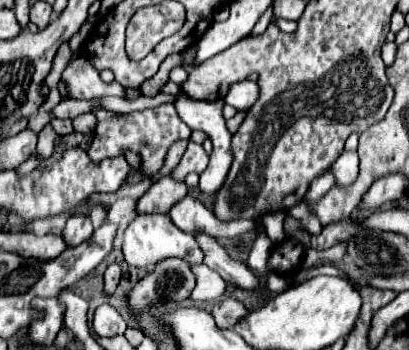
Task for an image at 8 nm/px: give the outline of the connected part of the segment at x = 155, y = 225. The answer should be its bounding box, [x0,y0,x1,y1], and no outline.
[123,215,203,269]

